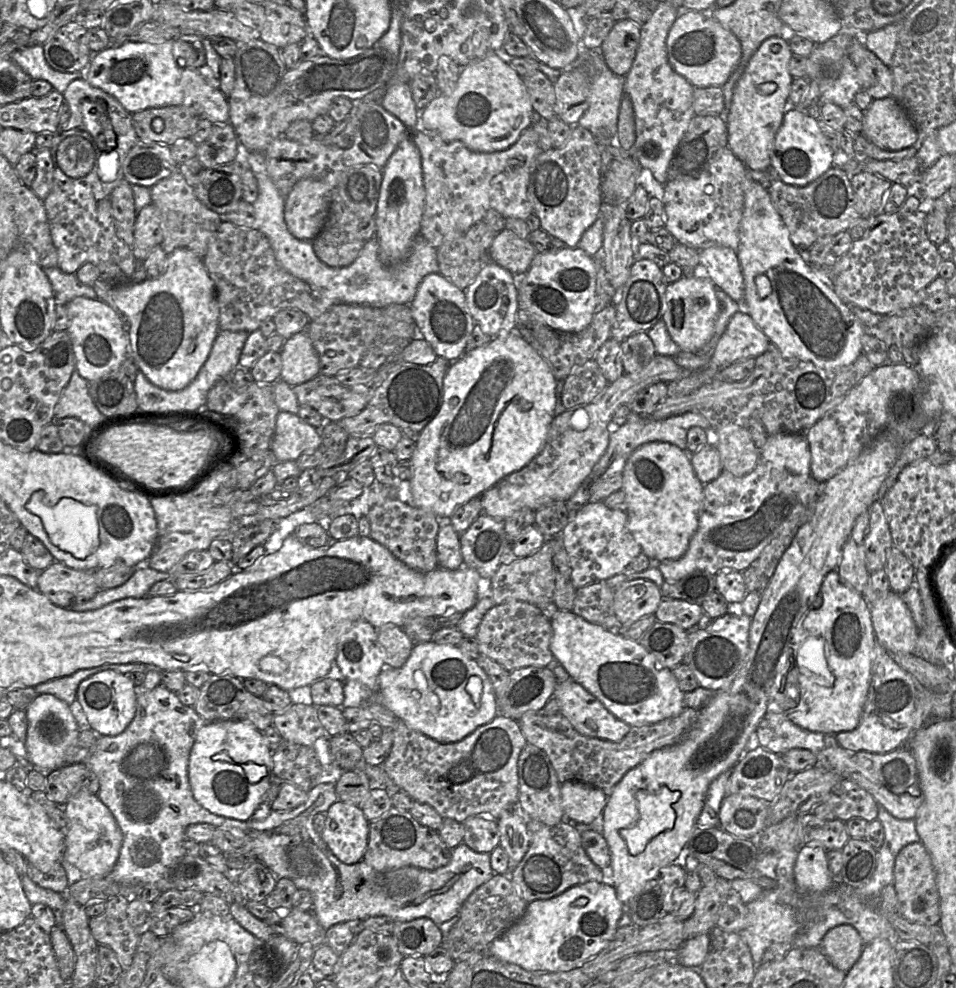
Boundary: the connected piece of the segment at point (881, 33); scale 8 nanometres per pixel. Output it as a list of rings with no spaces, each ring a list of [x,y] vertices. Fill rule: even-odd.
[[[896,22],[865,34],[863,45],[889,68],[892,65],[898,36],[904,22]]]

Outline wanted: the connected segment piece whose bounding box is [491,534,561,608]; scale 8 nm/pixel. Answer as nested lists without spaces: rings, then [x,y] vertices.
[[[561,534],[547,538],[543,546],[535,554],[517,558],[510,564],[501,564],[491,578],[491,598],[496,605],[508,601],[527,602],[539,608],[540,605],[554,602],[555,574],[553,555],[557,551],[557,541]]]

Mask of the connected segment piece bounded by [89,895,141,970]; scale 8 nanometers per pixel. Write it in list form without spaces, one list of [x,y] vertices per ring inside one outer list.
[[[122,895],[110,898],[104,913],[89,919],[89,928],[97,943],[115,952],[123,970],[132,964],[141,931],[128,920],[128,900]]]

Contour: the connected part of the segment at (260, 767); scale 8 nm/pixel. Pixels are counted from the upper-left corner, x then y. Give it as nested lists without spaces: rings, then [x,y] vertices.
[[[240,720],[207,722],[197,733],[189,756],[188,779],[195,800],[216,815],[250,820],[273,782],[272,753],[262,732],[251,723]]]

